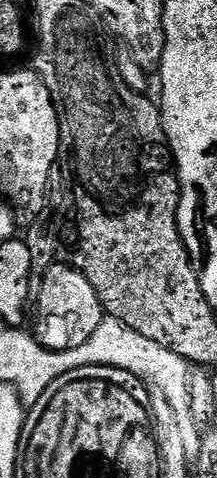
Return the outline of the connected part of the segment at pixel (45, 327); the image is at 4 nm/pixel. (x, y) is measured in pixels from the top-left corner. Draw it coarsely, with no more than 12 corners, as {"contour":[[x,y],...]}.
{"contour":[[57,261],[38,288],[34,334],[49,351],[87,345],[106,315],[94,285]]}

